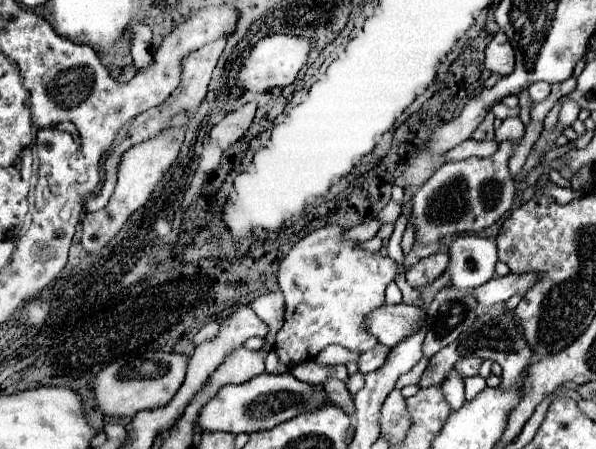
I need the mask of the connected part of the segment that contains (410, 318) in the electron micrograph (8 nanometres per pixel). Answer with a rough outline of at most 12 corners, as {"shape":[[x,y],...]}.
{"shape":[[382,305],[366,315],[366,329],[394,347],[418,329],[416,305]]}

